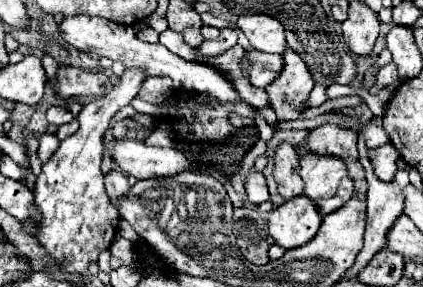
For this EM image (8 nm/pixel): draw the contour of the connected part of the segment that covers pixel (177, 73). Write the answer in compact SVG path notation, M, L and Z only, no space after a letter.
M64 16L62 22L58 24L58 32L62 36L62 40L82 52L90 52L96 56L106 56L110 60L122 62L126 68L140 68L144 70L148 76L170 76L174 80L174 86L186 92L204 92L204 94L212 94L218 102L226 104L226 102L240 102L234 86L230 84L230 80L218 72L212 66L206 64L198 64L198 62L186 62L180 56L172 54L168 48L164 48L162 44L146 44L140 42L134 32L132 26L122 26L116 24L112 20L104 20L104 18L92 18L92 16Z

